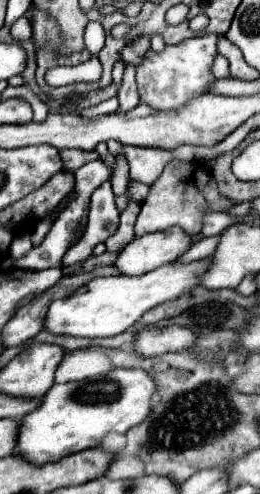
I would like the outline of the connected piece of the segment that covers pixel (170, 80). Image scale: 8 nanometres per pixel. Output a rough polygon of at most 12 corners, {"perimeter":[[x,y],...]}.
{"perimeter":[[203,34],[137,68],[141,102],[175,110],[215,80],[219,34]]}

